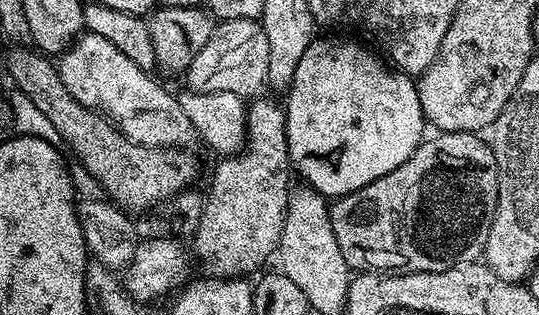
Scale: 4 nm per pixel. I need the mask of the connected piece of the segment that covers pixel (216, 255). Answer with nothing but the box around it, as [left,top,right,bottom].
[191,98,291,278]

